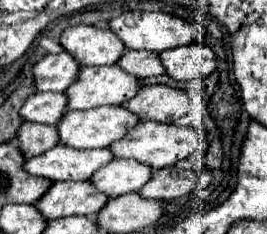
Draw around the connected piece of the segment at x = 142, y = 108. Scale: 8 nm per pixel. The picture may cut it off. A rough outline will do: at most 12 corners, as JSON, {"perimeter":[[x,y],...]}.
{"perimeter":[[143,85],[123,107],[141,121],[175,123],[185,91]]}

